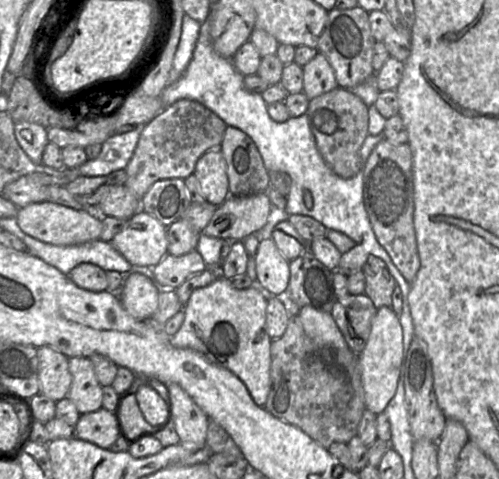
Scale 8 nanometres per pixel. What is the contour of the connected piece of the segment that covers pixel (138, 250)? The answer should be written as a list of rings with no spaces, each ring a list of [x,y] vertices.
[[[140,209],[111,245],[134,268],[153,268],[168,254],[167,227]]]

